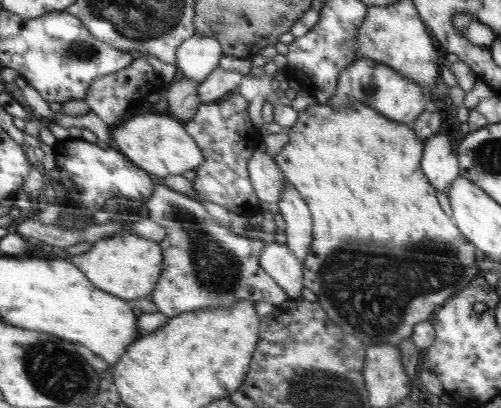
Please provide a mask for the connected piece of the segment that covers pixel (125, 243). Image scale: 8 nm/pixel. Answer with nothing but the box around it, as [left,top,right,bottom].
[68,230,164,301]

